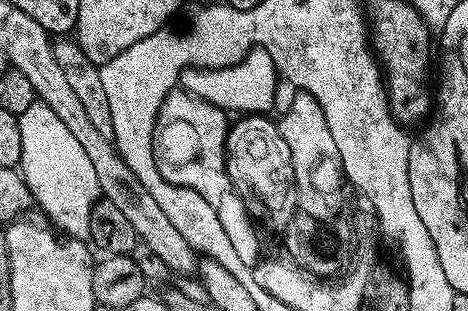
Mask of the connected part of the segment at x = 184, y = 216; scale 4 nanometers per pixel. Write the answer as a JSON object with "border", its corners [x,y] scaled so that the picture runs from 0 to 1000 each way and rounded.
{"border":[[[425,64],[425,103],[400,90],[382,116],[365,116],[365,193],[357,193],[357,103],[342,90],[318,122],[284,135],[276,161],[259,161],[250,186],[224,199],[212,222],[216,267],[233,315],[233,344],[241,367],[241,453],[248,486],[284,547],[301,592],[318,611],[321,633],[344,662],[346,682],[378,727],[389,762],[404,778],[427,826],[462,836],[524,920],[524,932],[545,939],[532,875],[524,875],[524,836],[504,807],[494,756],[479,730],[479,711],[464,707],[464,688],[421,611],[380,605],[374,592],[353,585],[331,531],[327,469],[333,463],[331,399],[344,354],[348,318],[380,273],[382,241],[402,212],[436,222],[457,215],[455,141],[476,151],[474,203],[491,209],[511,203],[517,180],[494,180],[494,64]]]}

